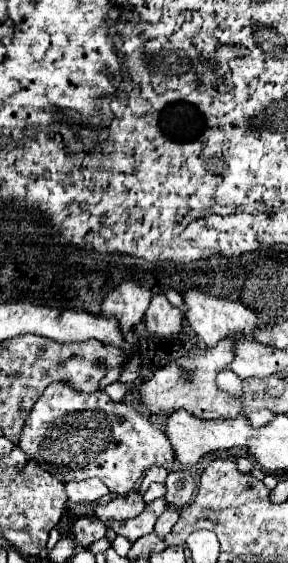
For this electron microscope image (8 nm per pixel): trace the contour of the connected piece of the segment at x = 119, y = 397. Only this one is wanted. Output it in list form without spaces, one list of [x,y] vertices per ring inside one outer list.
[[[113,382],[113,384],[111,384],[111,386],[107,386],[103,392],[105,392],[111,400],[121,402],[124,399],[125,390],[127,390],[127,386],[125,386],[125,384],[121,384],[121,382]]]

